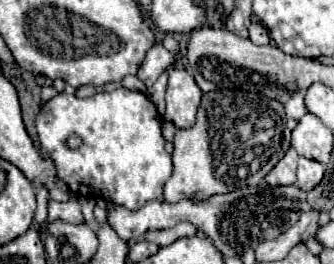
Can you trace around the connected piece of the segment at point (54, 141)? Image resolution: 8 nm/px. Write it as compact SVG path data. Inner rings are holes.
M119 87L111 93L97 93L87 99L61 93L47 101L35 119L39 145L45 155L49 155L57 165L57 175L69 185L75 195L95 195L127 209L139 209L151 199L163 199L163 185L171 177L171 155L165 151L165 139L161 135L161 117L153 101L139 91L129 91ZM77 133L83 139L79 149L65 147L65 139Z

